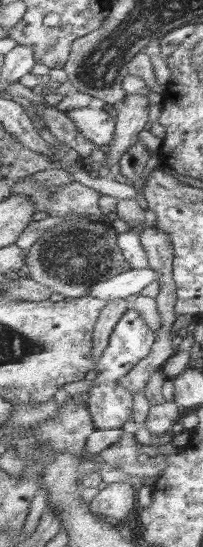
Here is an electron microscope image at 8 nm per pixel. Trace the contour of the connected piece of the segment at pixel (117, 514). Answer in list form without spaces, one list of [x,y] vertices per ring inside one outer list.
[[[113,482],[100,486],[99,493],[90,502],[90,509],[98,516],[124,523],[137,501],[137,491],[128,482]]]

